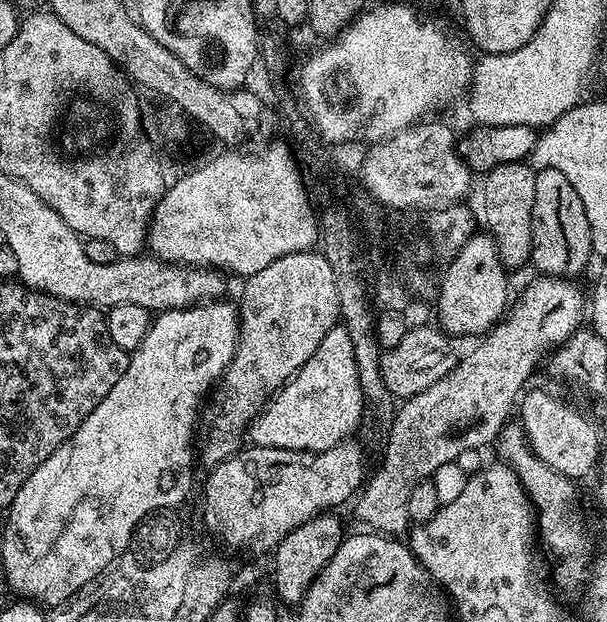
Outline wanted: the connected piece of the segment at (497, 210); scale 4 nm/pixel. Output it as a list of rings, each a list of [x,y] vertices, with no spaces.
[[[530,162],[510,163],[509,165],[497,165],[492,171],[486,172],[483,179],[483,219],[487,222],[486,234],[497,245],[497,253],[503,266],[508,269],[514,267],[527,267],[531,261],[531,250],[533,249],[533,196],[537,190],[535,180],[536,170]]]

